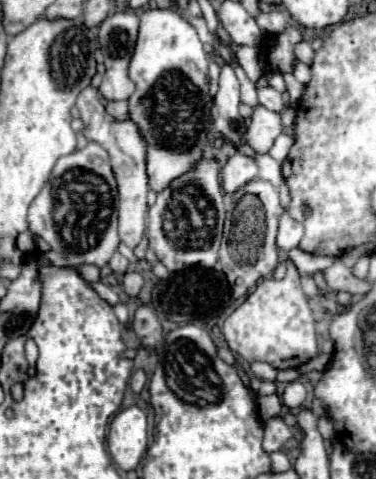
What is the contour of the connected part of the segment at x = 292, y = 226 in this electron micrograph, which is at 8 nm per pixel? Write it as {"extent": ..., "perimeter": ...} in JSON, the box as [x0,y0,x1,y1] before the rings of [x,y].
{"extent":[277,213,303,251],"perimeter":[[[283,213],[281,221],[279,221],[279,233],[277,233],[277,245],[283,251],[291,251],[295,247],[299,247],[299,241],[303,237],[303,225],[295,219],[291,219],[289,213]]]}

